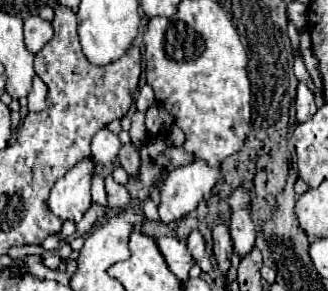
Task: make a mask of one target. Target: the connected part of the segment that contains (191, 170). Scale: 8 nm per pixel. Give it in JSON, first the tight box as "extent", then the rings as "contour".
{"extent":[161,160,223,222],"contour":[[[195,160],[189,166],[173,170],[161,188],[161,222],[177,222],[185,214],[193,212],[221,178],[223,170],[219,166],[209,166],[205,160]]]}

